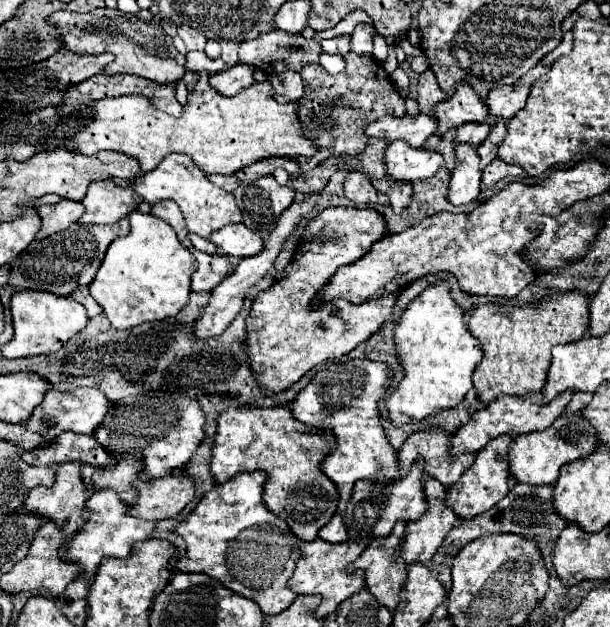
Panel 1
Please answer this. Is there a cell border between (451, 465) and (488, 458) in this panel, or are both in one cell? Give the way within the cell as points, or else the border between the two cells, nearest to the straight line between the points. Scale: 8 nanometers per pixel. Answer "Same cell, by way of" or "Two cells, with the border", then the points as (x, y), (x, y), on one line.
Two cells, with the border (449, 487), (453, 486), (462, 477), (462, 474), (472, 467), (479, 452)

